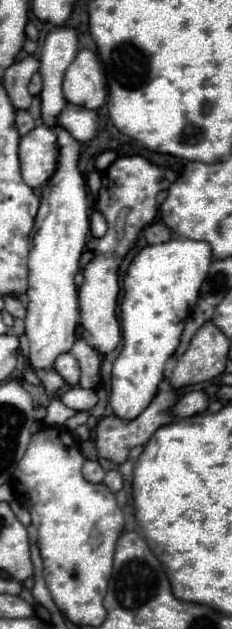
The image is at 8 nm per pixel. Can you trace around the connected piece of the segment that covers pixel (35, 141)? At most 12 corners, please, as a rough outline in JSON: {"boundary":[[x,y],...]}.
{"boundary":[[45,125],[19,141],[21,175],[43,187],[57,165],[57,137]]}

